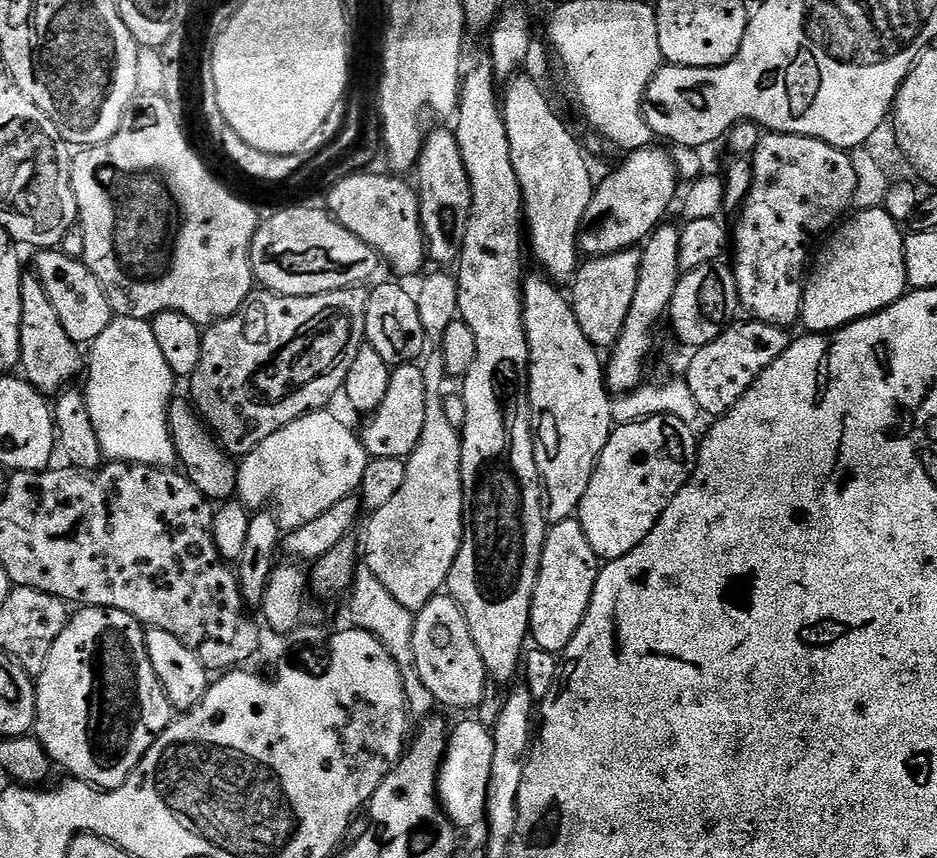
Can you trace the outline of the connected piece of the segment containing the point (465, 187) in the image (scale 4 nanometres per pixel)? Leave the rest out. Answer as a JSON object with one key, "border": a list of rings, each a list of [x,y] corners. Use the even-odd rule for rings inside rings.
{"border":[[[429,131],[424,137],[420,160],[414,169],[414,187],[420,197],[420,225],[424,231],[424,247],[429,261],[436,266],[455,265],[464,245],[466,222],[470,218],[472,187],[458,150],[455,131]]]}

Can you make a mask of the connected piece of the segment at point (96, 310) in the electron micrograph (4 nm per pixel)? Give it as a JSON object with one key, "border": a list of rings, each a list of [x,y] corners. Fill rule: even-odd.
{"border":[[[40,250],[35,253],[36,277],[46,288],[46,295],[58,313],[62,326],[66,326],[66,334],[81,346],[91,345],[92,341],[110,326],[114,313],[106,294],[102,290],[102,282],[94,278],[94,274],[85,266],[83,259],[67,256],[64,250]]]}

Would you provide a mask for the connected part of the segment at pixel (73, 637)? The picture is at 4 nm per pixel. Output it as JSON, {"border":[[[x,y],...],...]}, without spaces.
{"border":[[[81,607],[77,612],[58,634],[58,642],[54,642],[50,658],[46,658],[46,670],[35,677],[34,736],[53,765],[61,764],[69,777],[84,780],[93,788],[111,790],[130,778],[150,746],[172,725],[174,709],[158,674],[154,674],[144,641],[145,629],[138,621],[113,608]]]}

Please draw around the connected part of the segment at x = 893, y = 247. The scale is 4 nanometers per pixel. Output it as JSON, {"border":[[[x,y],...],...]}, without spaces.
{"border":[[[882,206],[865,208],[855,215],[831,233],[832,241],[821,250],[817,260],[815,257],[807,273],[802,324],[809,333],[837,332],[847,324],[890,307],[909,291],[904,261],[905,233],[900,232],[901,225]]]}

